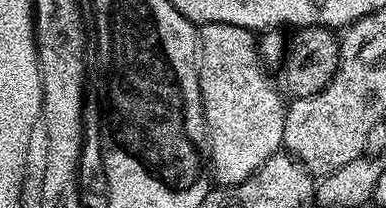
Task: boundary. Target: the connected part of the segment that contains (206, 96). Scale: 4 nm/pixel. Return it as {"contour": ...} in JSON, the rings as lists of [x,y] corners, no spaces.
{"contour":[[[219,21],[205,22],[199,27],[198,40],[198,75],[206,130],[210,136],[211,171],[221,187],[235,186],[254,175],[268,159],[281,151],[288,104],[273,87],[273,82],[264,70],[266,66],[253,31]]]}

